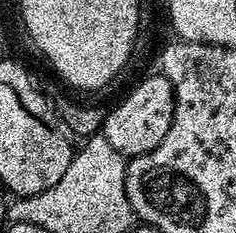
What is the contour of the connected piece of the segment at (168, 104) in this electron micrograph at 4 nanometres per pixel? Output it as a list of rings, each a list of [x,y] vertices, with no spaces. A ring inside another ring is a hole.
[[[154,72],[151,78],[138,82],[130,90],[130,95],[119,104],[115,110],[111,109],[102,123],[100,133],[107,138],[116,152],[132,160],[138,154],[147,154],[164,140],[168,128],[172,124],[174,115],[174,89],[168,79],[161,73]]]

